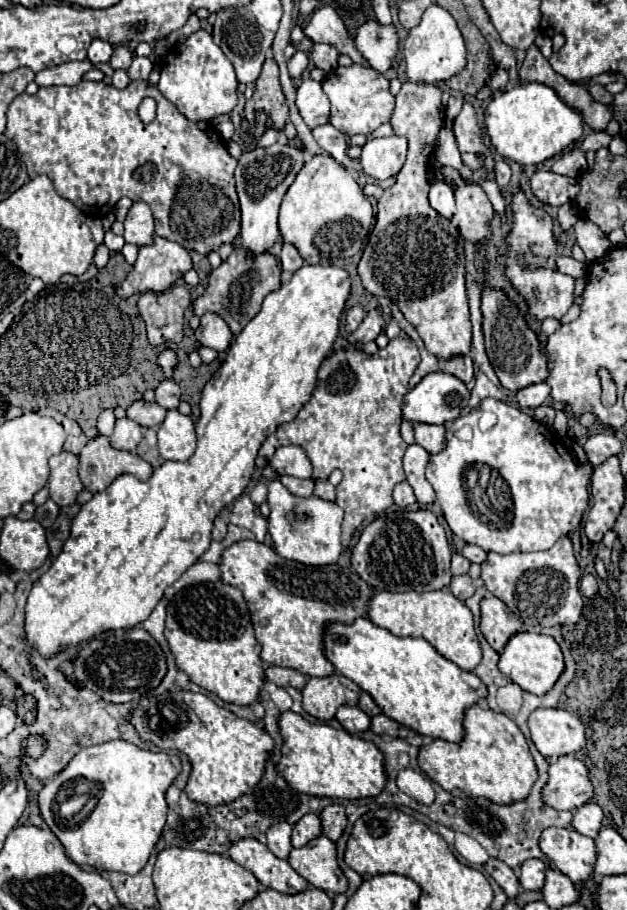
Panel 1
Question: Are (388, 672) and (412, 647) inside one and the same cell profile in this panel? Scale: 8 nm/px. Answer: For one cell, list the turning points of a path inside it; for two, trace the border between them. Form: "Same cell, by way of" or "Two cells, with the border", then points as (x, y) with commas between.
Same cell, by way of (387, 664), (407, 667)

